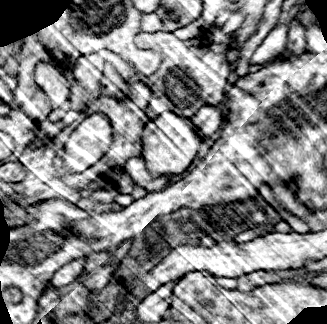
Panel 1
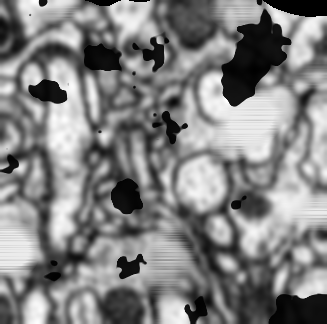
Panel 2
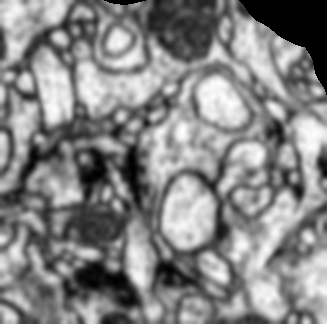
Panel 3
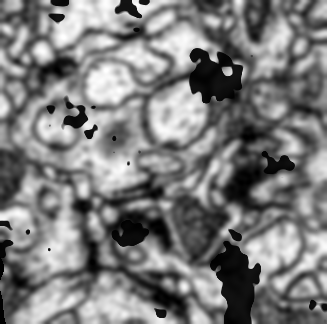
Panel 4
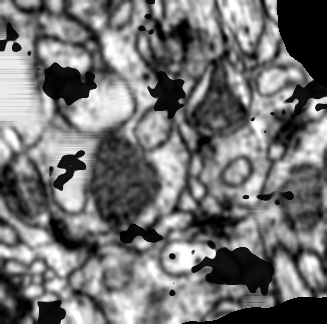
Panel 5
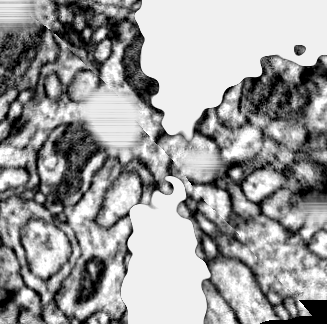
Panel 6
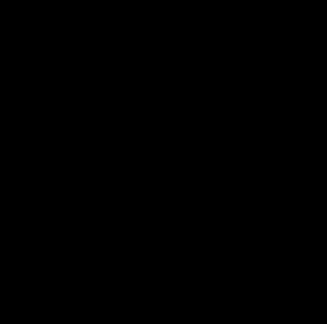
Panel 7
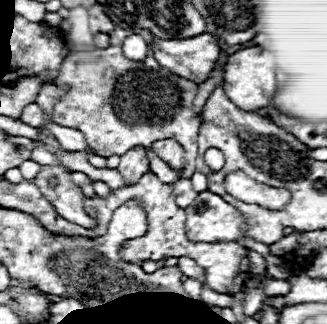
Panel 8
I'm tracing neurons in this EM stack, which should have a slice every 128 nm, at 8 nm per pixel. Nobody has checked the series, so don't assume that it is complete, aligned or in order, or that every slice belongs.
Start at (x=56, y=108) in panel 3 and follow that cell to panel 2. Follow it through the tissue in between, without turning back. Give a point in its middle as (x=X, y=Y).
(x=70, y=132)

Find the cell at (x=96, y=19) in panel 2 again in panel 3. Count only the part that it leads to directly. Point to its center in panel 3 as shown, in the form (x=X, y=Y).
(x=80, y=13)

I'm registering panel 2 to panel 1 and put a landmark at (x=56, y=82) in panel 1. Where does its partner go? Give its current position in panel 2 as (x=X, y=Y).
(x=300, y=86)

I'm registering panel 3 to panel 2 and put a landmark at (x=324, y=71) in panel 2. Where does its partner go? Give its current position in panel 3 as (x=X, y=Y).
(x=311, y=101)

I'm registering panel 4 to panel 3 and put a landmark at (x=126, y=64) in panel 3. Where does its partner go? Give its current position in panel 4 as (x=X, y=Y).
(x=36, y=216)

